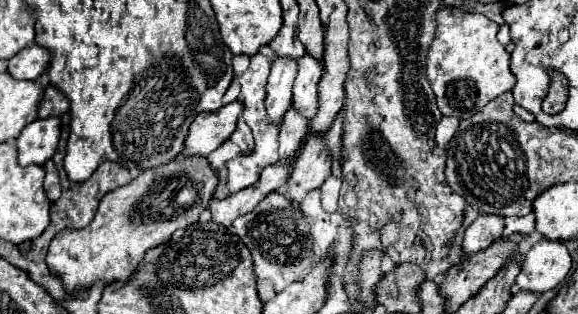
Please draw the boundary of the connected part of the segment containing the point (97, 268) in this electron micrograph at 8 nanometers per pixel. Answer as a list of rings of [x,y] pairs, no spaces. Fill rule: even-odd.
[[[234,102],[216,112],[200,114],[192,122],[184,142],[182,156],[188,158],[144,170],[128,186],[112,190],[112,194],[102,198],[90,226],[82,230],[64,230],[52,240],[46,262],[50,272],[62,280],[68,294],[82,288],[88,290],[98,282],[108,286],[108,282],[128,280],[146,250],[164,244],[176,230],[198,222],[218,184],[216,172],[212,172],[208,160],[202,156],[208,156],[226,138],[230,138],[230,134],[236,130],[240,112],[242,104]]]

